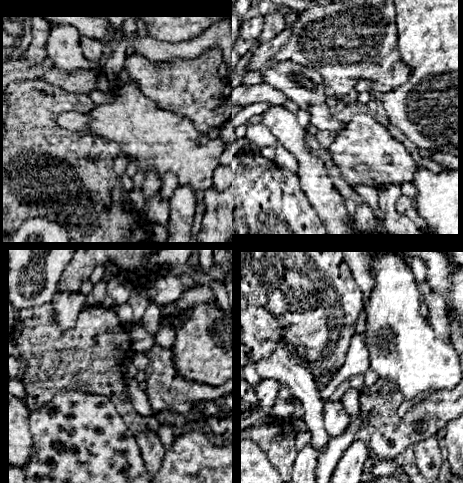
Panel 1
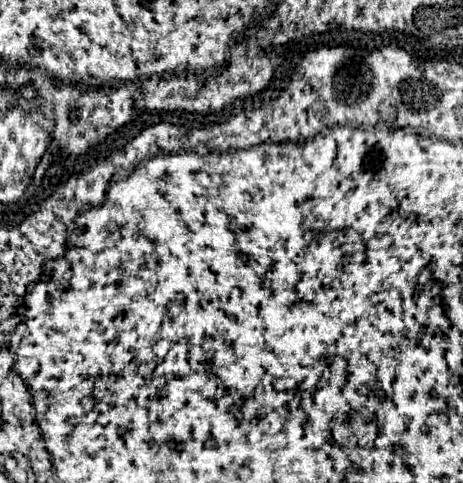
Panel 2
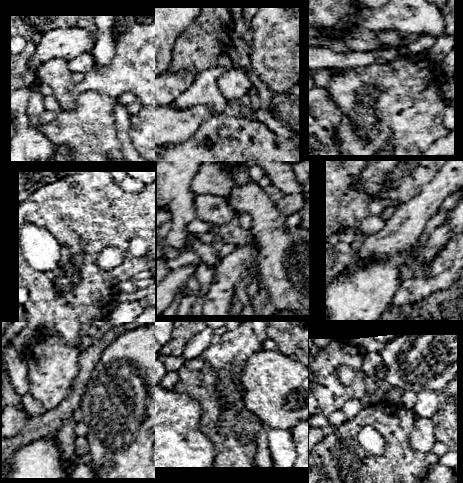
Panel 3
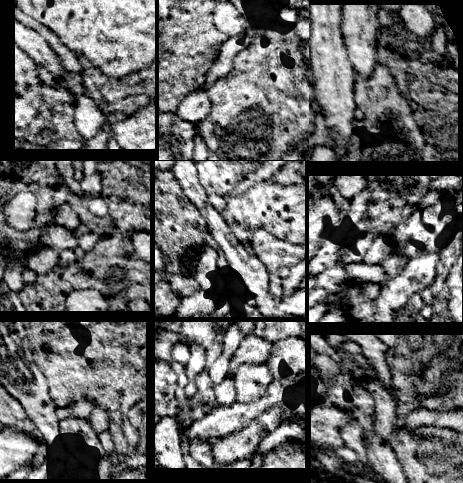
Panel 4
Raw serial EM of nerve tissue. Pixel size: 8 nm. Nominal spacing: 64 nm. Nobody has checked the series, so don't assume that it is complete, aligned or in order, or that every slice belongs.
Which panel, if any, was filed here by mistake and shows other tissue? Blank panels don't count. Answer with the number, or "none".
2

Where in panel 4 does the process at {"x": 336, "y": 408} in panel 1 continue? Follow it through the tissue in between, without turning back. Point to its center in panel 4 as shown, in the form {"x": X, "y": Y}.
{"x": 228, "y": 18}

